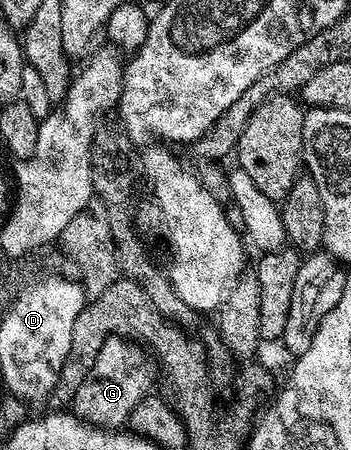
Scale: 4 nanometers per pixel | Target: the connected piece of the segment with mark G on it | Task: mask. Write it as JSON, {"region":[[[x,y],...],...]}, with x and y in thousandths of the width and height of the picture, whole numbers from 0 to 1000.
{"region":[[[313,749],[288,771],[254,833],[219,860],[219,878],[197,896],[199,916],[274,953],[336,956],[373,933],[379,904],[416,889],[442,856],[447,811],[405,764],[359,749]]]}

